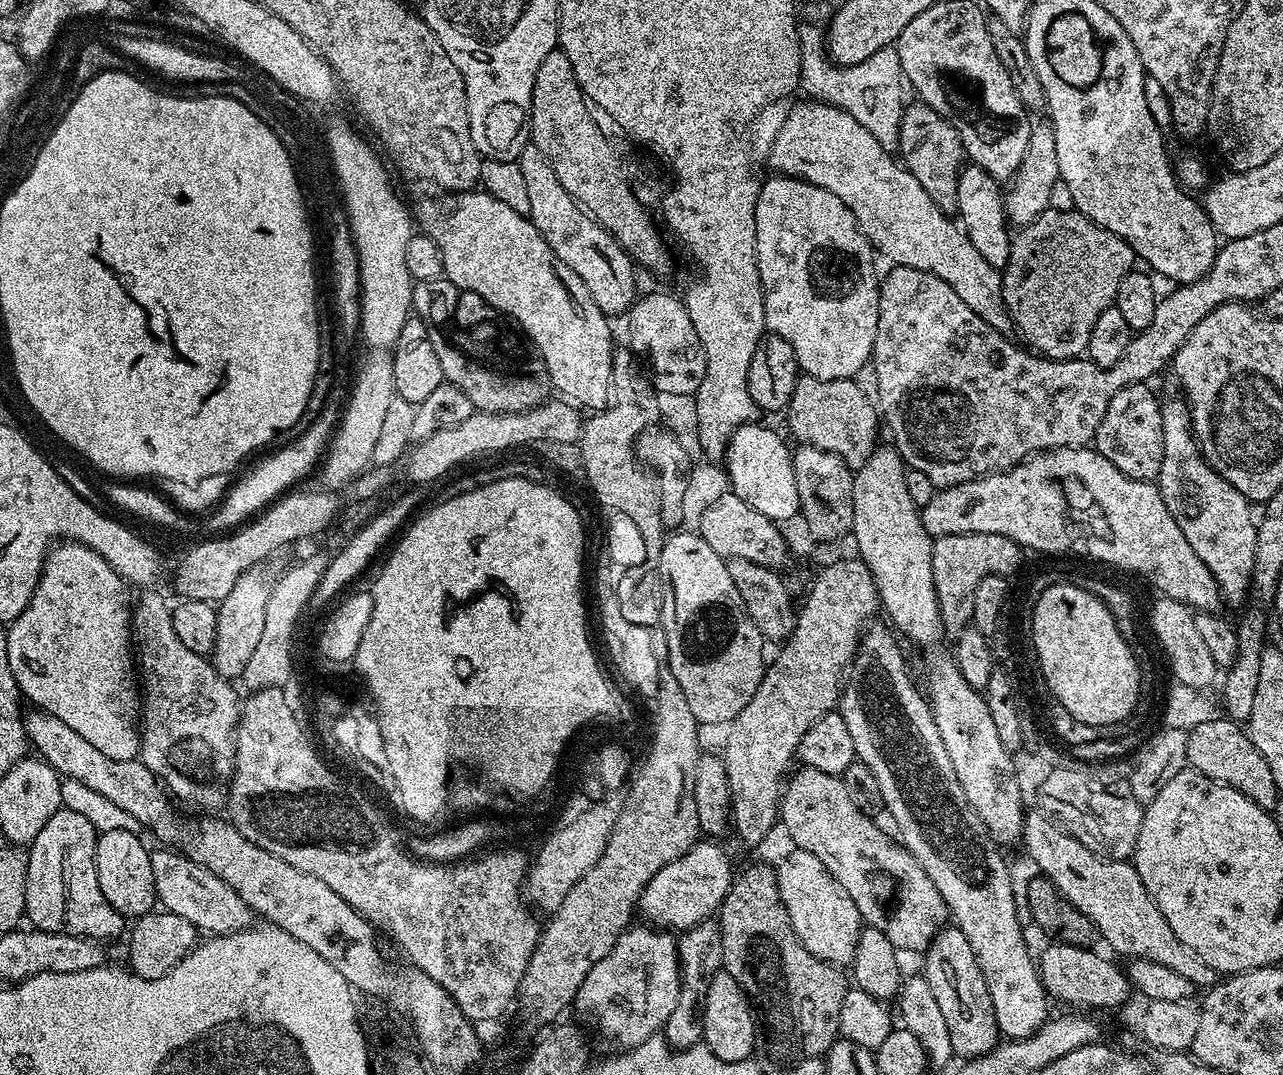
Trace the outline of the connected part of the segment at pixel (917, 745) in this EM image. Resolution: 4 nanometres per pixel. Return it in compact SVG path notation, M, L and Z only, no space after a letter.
M869 623L860 637L856 654L842 680L840 698L854 692L854 700L864 720L864 742L870 742L870 748L884 762L892 780L892 788L881 790L878 799L888 807L896 823L895 835L904 849L916 859L922 870L926 870L930 882L934 882L938 894L942 894L951 923L966 934L966 942L970 942L970 950L974 950L974 958L978 958L978 970L982 970L982 978L986 978L986 990L990 990L990 1002L994 1002L994 1018L1000 1027L1001 1037L1021 1040L1037 1032L1049 1019L1050 997L1040 981L1034 952L1032 956L1020 929L1020 916L1016 913L1018 892L1012 889L1012 876L997 841L993 840L991 832L970 806L958 782L958 774L954 774L954 762L950 762L942 734L938 734L932 705L925 693L918 692L912 685L895 638L876 623Z

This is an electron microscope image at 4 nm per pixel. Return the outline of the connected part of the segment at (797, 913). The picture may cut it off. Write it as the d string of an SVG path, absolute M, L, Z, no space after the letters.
M796 848L778 864L776 881L782 906L786 906L786 914L790 914L790 926L802 946L806 946L814 958L822 958L827 964L851 965L862 927L860 911L854 906L854 898L842 890L830 870L826 870L814 854Z

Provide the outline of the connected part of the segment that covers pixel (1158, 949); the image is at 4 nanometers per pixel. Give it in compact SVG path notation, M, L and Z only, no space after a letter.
M1039 810L1029 811L1024 818L1024 830L1022 833L1022 845L1028 851L1028 856L1037 864L1039 871L1051 882L1059 892L1066 897L1078 910L1082 910L1082 914L1086 914L1086 918L1090 918L1090 922L1094 922L1094 926L1098 926L1101 941L1106 945L1109 944L1116 952L1121 952L1124 958L1135 958L1137 960L1149 960L1150 962L1158 962L1161 966L1166 966L1170 970L1175 970L1178 974L1183 974L1185 978L1190 978L1190 982L1196 985L1197 989L1207 990L1217 983L1218 974L1210 966L1206 966L1206 962L1202 962L1199 954L1194 954L1194 950L1190 950L1190 946L1186 946L1182 942L1178 942L1178 934L1174 934L1174 930L1170 930L1170 922L1166 922L1166 918L1162 918L1162 910L1158 910L1156 903L1150 898L1150 894L1146 890L1146 886L1142 886L1142 878L1138 878L1135 867L1131 863L1123 860L1105 860L1103 856L1095 856L1090 850L1086 850L1086 846L1082 846L1082 842L1078 842L1078 838L1074 838L1069 832L1064 831L1055 820L1049 818L1045 813Z

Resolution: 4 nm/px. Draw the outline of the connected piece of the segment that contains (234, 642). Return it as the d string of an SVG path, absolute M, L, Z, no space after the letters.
M263 562L246 570L238 578L230 594L226 594L216 608L216 644L210 653L210 663L218 676L240 678L250 656L257 649L257 643L262 639L262 630L266 621L266 604L276 588L278 577L278 569L276 570L272 564L274 563Z

